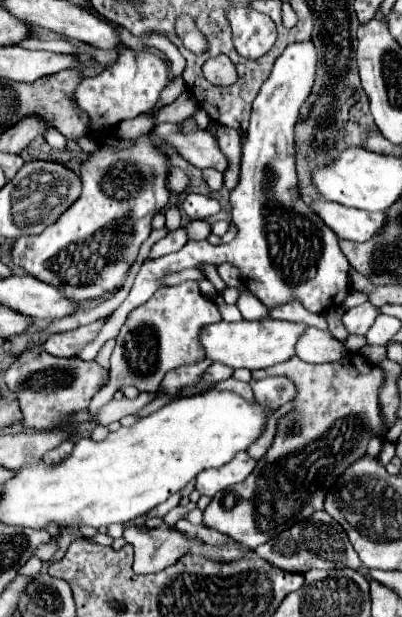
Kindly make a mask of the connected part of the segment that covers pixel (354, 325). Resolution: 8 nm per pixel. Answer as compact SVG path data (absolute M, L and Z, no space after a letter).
M365 303L365 305L359 305L359 307L345 311L343 325L353 335L365 335L377 315L379 315L379 311L371 303Z

